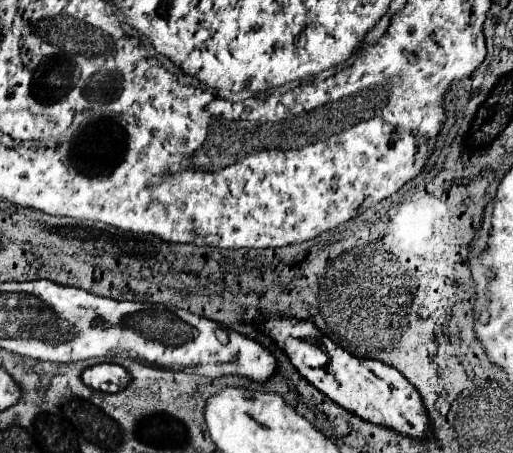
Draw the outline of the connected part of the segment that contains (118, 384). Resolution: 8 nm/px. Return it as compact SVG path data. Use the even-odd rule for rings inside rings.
M101 363L101 365L89 367L83 373L83 381L97 391L119 393L129 385L131 375L127 373L125 367L121 367L117 363Z

